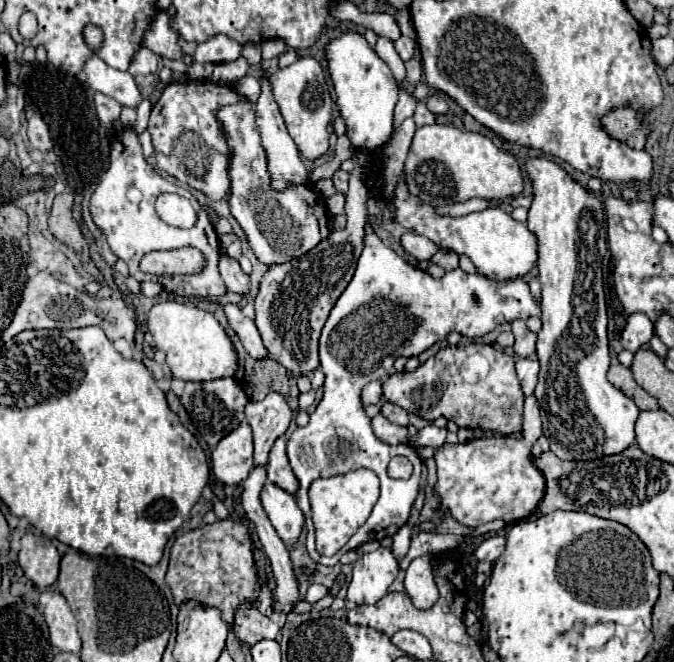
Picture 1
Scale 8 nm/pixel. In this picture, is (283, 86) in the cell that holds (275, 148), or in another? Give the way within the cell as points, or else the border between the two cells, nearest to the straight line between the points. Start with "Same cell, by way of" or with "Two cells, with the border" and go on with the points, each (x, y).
Two cells, with the border (269, 77), (273, 95), (288, 129), (288, 134), (296, 143), (298, 152), (306, 163)

